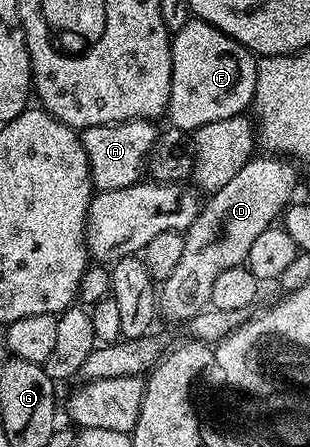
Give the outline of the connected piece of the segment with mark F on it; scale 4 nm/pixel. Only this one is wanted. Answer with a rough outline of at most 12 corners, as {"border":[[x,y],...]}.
{"border":[[211,23],[171,37],[167,121],[240,117],[258,58]]}

